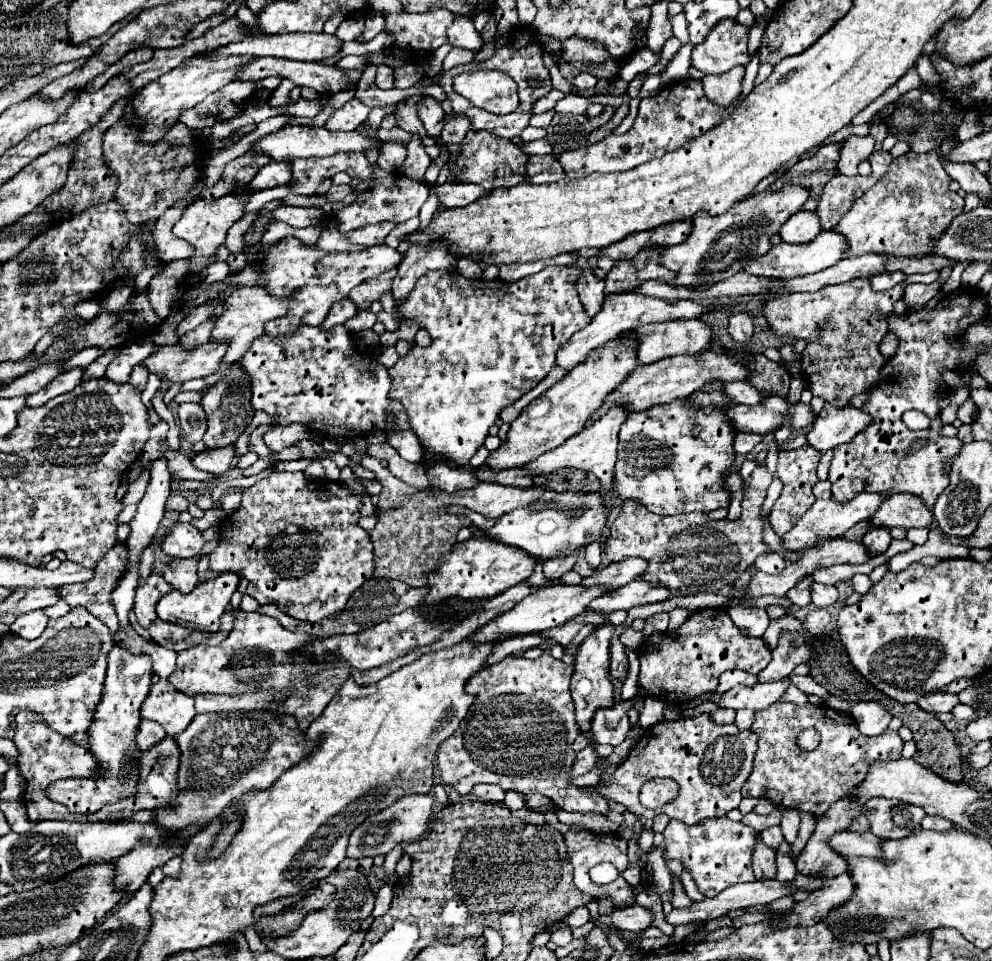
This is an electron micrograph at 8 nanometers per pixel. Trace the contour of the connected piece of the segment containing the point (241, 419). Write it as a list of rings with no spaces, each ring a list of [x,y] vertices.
[[[231,366],[223,380],[219,380],[201,400],[201,406],[207,414],[207,432],[203,436],[203,442],[207,448],[221,448],[227,444],[233,444],[241,432],[247,430],[253,418],[253,406],[251,406],[251,388],[249,378],[239,366]]]

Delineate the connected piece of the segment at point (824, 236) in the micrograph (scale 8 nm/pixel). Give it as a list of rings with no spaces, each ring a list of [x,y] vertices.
[[[821,230],[813,242],[797,244],[797,246],[793,246],[793,244],[773,246],[767,254],[763,254],[757,260],[749,262],[745,266],[745,270],[749,274],[755,274],[755,276],[769,276],[769,278],[789,280],[789,278],[813,274],[813,272],[819,272],[819,270],[825,270],[825,268],[837,264],[845,256],[845,250],[849,250],[849,244],[845,242],[845,238],[841,238],[841,234],[837,234],[835,230]]]

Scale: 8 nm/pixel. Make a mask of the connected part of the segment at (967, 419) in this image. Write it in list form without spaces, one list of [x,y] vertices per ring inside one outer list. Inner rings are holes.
[[[967,398],[967,402],[959,408],[959,412],[957,412],[957,418],[961,420],[961,422],[965,422],[965,424],[971,424],[973,420],[975,420],[975,404],[973,404],[973,400],[971,398]]]

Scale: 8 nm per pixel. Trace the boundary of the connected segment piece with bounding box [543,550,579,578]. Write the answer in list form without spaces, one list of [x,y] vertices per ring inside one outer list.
[[[573,550],[573,554],[567,554],[565,558],[549,558],[549,562],[543,562],[543,572],[547,578],[561,578],[565,572],[573,568],[577,562],[579,550]]]

